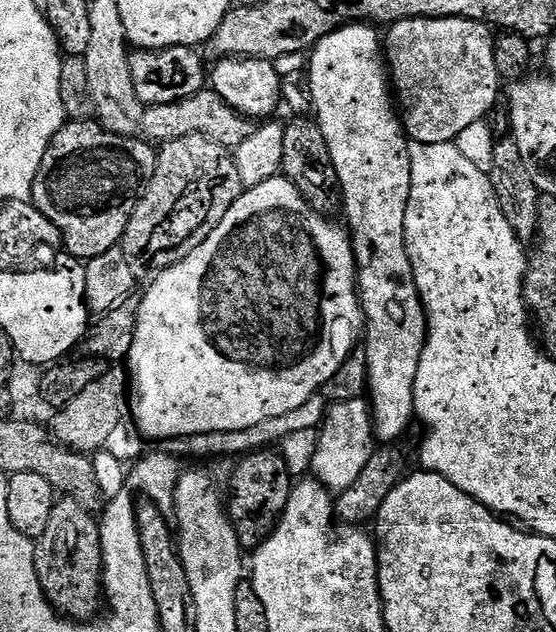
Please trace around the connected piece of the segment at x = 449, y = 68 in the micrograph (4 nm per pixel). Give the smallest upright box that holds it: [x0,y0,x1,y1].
[384,18,500,142]

